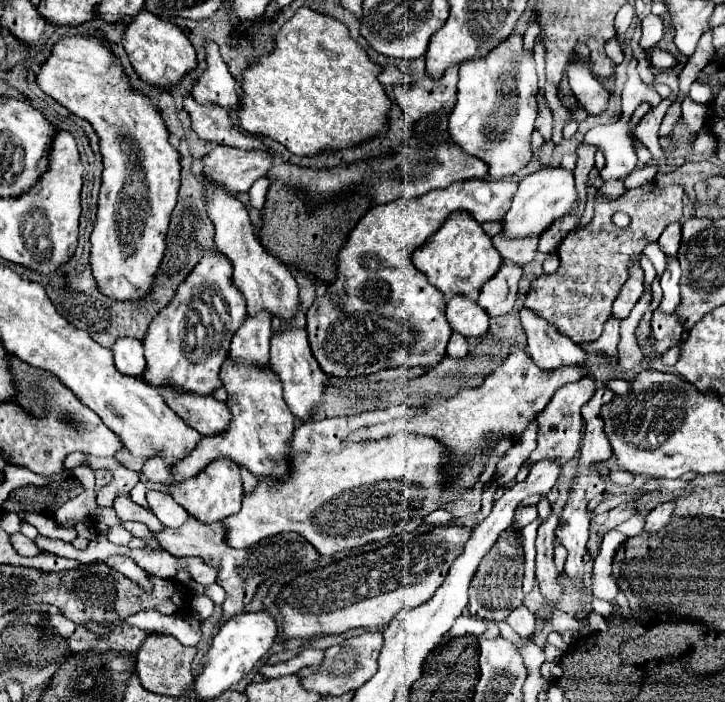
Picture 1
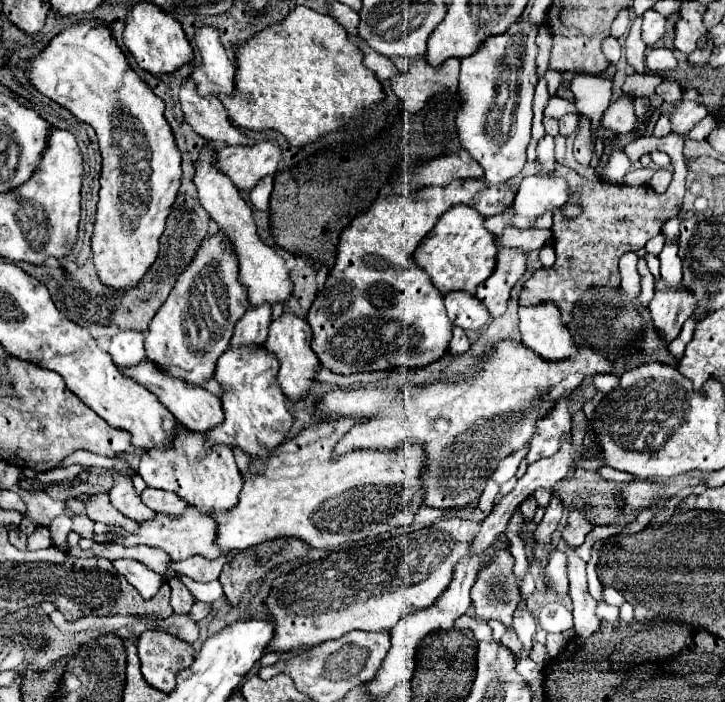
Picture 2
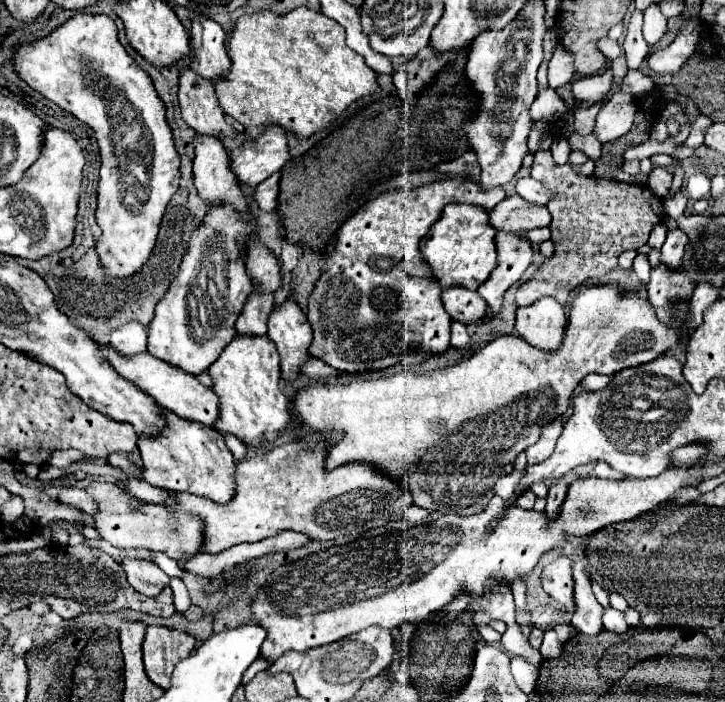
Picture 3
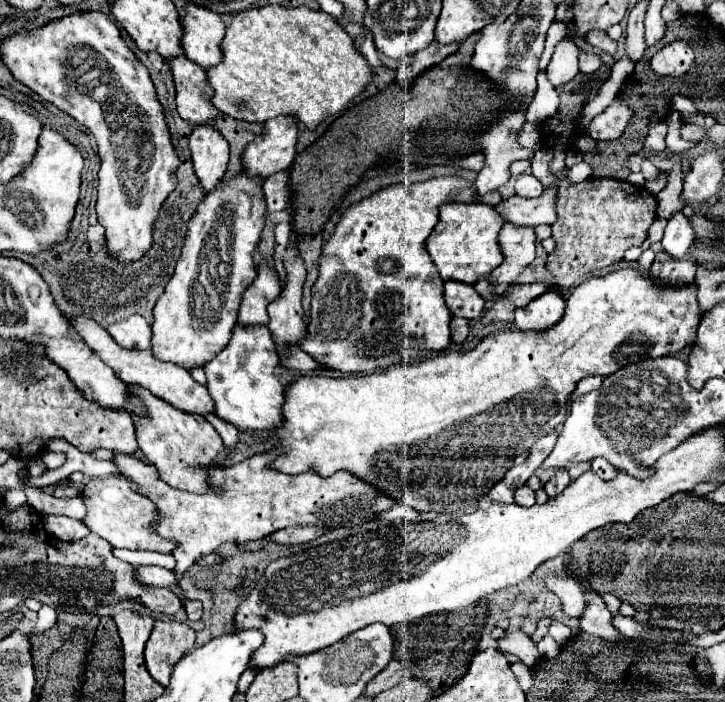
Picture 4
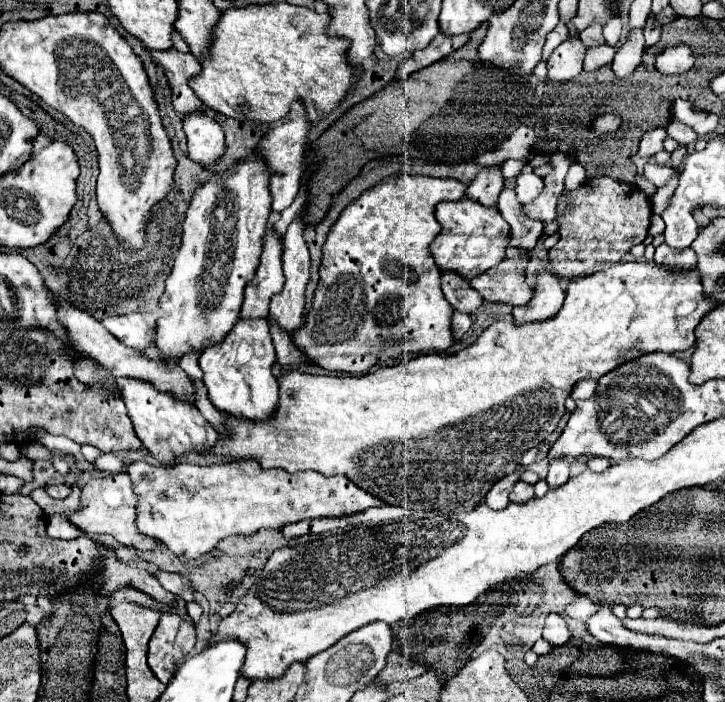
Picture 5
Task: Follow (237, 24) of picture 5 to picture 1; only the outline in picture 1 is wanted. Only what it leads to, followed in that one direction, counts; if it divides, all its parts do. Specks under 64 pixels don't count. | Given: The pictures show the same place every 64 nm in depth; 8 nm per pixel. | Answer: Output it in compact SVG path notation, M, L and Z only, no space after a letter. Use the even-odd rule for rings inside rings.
M298 8L294 16L276 32L276 48L250 62L242 74L242 96L230 114L250 134L262 134L278 140L298 156L310 156L324 150L338 150L382 132L390 100L378 82L380 68L368 58L362 46L350 38L348 28L332 16Z

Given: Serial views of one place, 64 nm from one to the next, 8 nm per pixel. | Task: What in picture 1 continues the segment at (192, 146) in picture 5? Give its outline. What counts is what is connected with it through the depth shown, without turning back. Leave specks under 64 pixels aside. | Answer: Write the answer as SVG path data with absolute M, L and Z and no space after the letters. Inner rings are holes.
M202 178L202 186L208 216L216 226L214 238L216 246L224 256L230 258L234 266L234 284L246 298L248 314L254 316L260 310L268 310L270 314L276 314L284 320L292 320L296 308L300 306L300 300L298 300L298 284L290 268L282 266L282 262L278 262L274 254L266 254L266 250L262 250L262 244L254 234L248 210L234 194L230 194L224 186L214 186L214 182L206 182L206 178Z

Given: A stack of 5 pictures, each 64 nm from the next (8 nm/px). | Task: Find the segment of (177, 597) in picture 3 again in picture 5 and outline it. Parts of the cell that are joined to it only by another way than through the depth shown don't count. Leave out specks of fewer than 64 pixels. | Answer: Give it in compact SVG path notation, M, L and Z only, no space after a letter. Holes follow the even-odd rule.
M102 454L100 458L96 458L94 466L96 468L122 468L122 472L124 472L124 462L112 454ZM240 460L230 464L210 464L210 466L194 466L194 464L174 464L174 466L158 466L148 462L132 462L126 468L132 490L138 498L138 518L136 526L142 534L160 540L166 544L170 552L180 556L182 560L198 558L232 534L254 534L260 528L282 528L284 524L298 522L304 518L320 518L320 516L344 516L352 512L366 510L370 506L382 506L382 502L368 492L360 490L344 476L324 478L316 472L286 472L286 470L262 470L254 460Z

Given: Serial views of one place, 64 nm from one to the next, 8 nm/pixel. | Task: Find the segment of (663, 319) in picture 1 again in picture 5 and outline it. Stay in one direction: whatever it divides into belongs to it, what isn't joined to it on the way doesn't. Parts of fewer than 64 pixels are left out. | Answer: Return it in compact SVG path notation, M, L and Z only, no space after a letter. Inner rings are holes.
M660 244L654 254L654 262L668 266L668 268L694 268L696 266L696 254L692 248L686 250L670 250L670 246Z

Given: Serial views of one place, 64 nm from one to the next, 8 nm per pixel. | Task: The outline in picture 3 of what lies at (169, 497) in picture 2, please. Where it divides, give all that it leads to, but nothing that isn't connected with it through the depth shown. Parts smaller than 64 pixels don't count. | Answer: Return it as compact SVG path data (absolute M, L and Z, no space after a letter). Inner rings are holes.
M124 474L124 476L128 476L128 484L126 484L128 490L134 496L138 496L140 500L146 500L146 502L152 502L152 504L162 504L164 502L164 498L166 498L166 492L164 490L154 488L154 486L150 486L144 480L136 480L132 474Z

